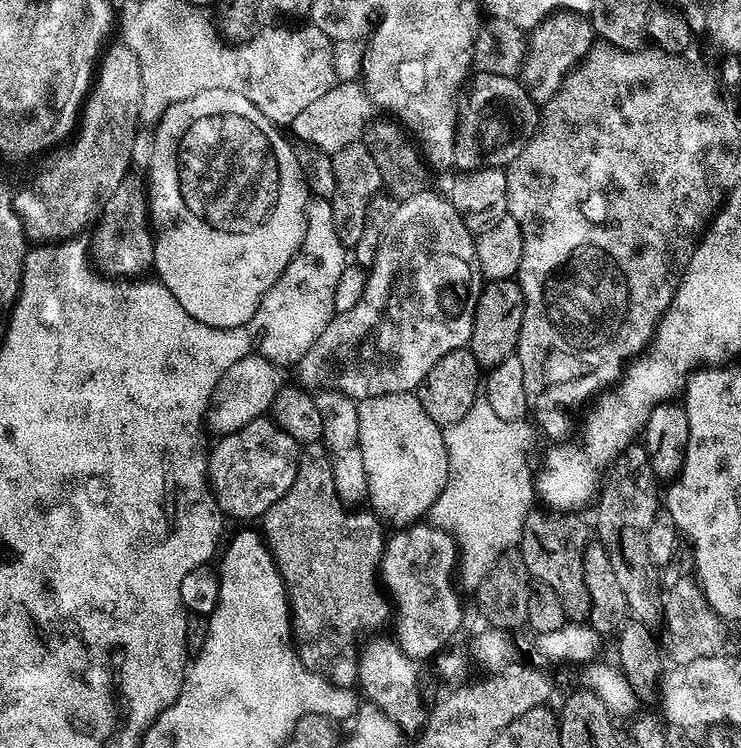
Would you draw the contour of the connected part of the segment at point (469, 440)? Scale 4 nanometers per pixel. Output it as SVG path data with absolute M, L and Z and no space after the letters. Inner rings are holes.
M478 398L466 416L444 431L447 452L447 478L430 513L431 523L450 534L458 549L458 576L469 586L486 578L490 566L500 555L515 549L520 542L524 520L534 504L534 472L528 469L528 447L532 444L532 428L527 419L506 422L494 413L487 399Z

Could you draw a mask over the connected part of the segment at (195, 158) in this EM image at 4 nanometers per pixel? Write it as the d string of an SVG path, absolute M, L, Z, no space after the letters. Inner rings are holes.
M202 90L202 94L194 94L194 98L182 98L182 102L174 102L174 106L170 106L162 114L160 121L155 124L152 136L152 153L148 156L148 176L146 175L146 201L148 204L148 215L150 217L150 231L152 238L152 262L151 267L156 268L159 283L164 285L169 296L173 296L178 302L178 306L182 306L182 310L191 320L197 320L199 324L205 324L211 328L239 328L247 325L251 321L252 316L256 313L256 309L260 307L260 300L265 294L272 289L274 282L278 282L280 275L286 270L286 266L296 257L296 252L302 244L304 237L304 213L308 210L310 203L310 191L305 183L304 173L301 169L301 163L297 160L297 153L288 146L287 142L280 137L281 129L272 121L267 120L258 110L258 106L254 106L254 102L242 98L242 94L233 94L230 90Z

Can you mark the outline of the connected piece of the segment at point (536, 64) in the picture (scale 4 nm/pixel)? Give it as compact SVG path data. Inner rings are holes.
M554 11L532 29L526 40L522 61L522 80L529 89L541 84L547 90L560 87L561 80L584 59L594 43L592 24L583 15L570 11Z

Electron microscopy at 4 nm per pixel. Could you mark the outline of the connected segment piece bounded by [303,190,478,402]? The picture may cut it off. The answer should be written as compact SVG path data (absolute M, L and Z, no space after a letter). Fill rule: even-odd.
M431 190L420 192L417 196L410 197L409 200L399 201L395 207L391 209L388 224L380 235L380 245L376 251L376 257L373 258L370 267L367 269L365 289L362 290L362 296L358 299L357 305L352 310L346 310L345 313L333 315L320 335L316 337L315 343L303 353L303 356L305 355L304 372L314 383L320 384L328 376L327 387L329 389L338 391L343 396L348 396L357 402L386 394L415 393L436 363L442 358L446 358L446 354L465 347L472 333L472 309L476 307L474 288L472 292L472 279L477 279L478 269L476 267L474 236L470 229L465 226L464 217L458 214L458 210L454 210L451 199L444 197L443 200L438 193L431 192Z

